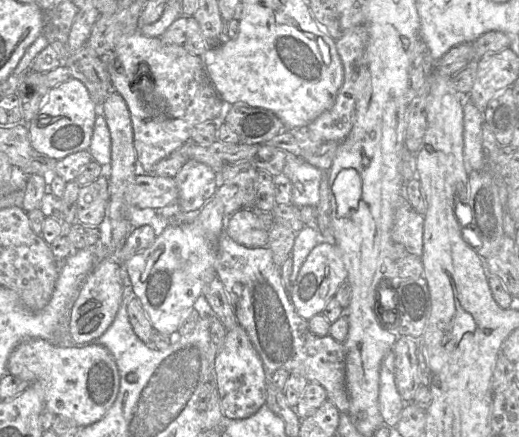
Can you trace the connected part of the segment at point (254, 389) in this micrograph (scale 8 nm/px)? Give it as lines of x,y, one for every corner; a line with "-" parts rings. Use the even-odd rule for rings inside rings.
241,325
227,331
224,345
218,350
215,363
215,386
222,412
227,419
245,419
266,403
269,372

